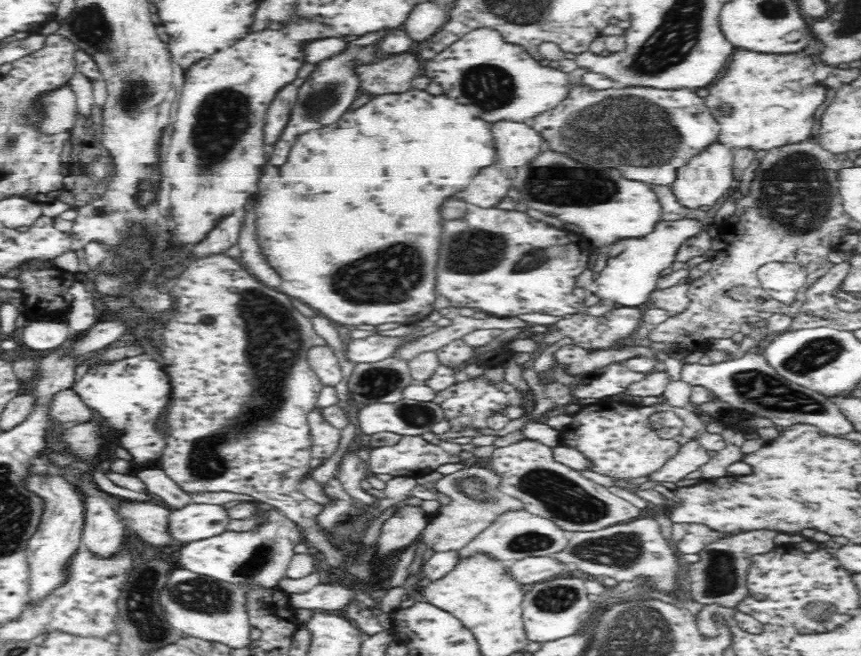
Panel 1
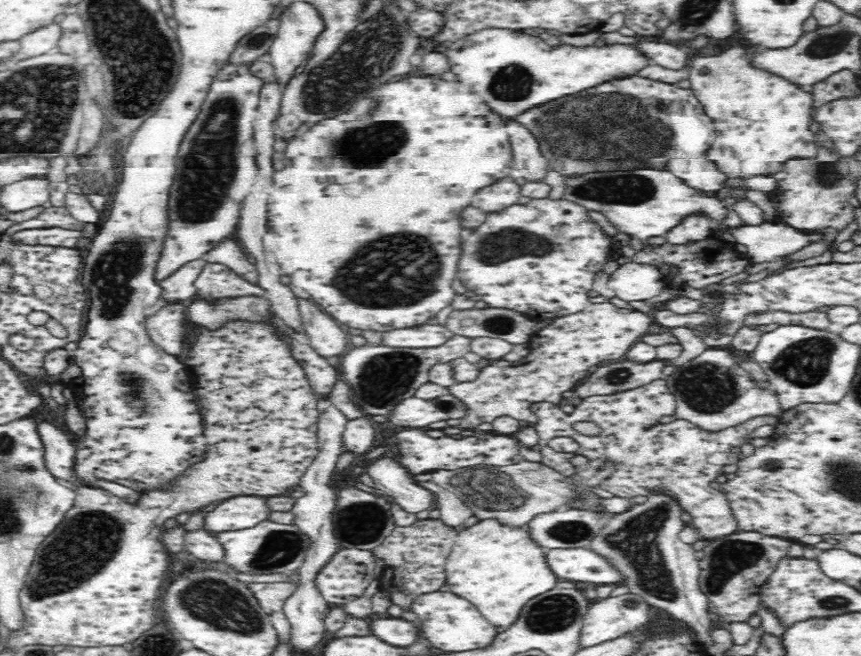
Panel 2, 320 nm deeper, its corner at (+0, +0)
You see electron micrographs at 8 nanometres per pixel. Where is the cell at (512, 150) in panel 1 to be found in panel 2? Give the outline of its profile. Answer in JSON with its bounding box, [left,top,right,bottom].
[506,122,546,180]

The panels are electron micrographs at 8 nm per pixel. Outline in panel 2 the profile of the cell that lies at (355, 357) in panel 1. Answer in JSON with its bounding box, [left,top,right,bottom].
[380,323,452,348]

